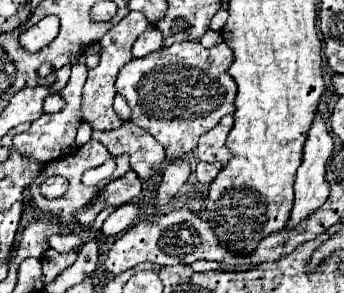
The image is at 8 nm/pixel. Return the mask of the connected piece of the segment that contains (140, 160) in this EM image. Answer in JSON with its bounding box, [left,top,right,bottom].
[92,122,164,180]

